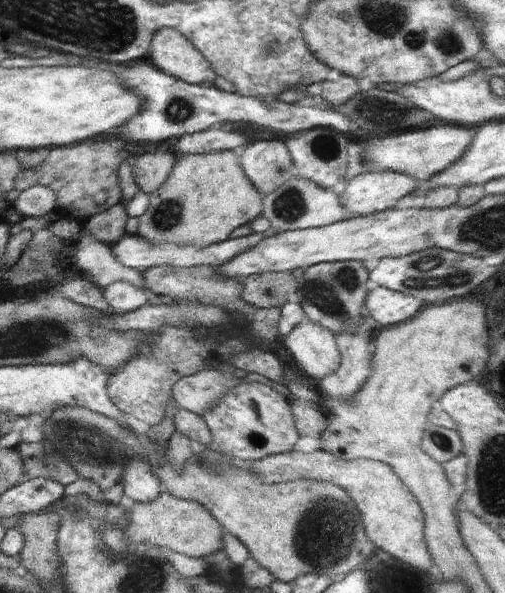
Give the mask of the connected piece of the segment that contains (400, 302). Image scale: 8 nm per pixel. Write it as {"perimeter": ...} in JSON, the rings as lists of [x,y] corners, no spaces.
{"perimeter":[[[383,286],[369,290],[362,303],[364,313],[383,328],[410,320],[425,306],[422,299]]]}

